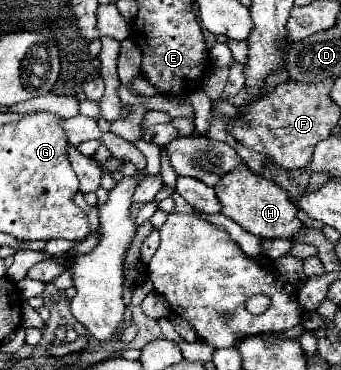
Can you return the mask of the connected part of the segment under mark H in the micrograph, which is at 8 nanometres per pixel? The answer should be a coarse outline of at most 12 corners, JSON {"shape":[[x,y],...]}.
{"shape":[[246,166],[214,186],[222,214],[266,240],[304,230],[284,188]]}

